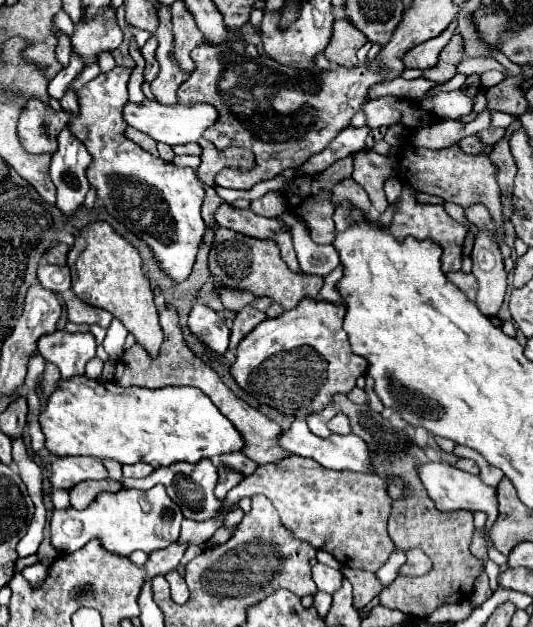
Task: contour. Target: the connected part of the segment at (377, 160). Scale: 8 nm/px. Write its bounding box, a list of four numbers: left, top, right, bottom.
[352,151,398,213]

